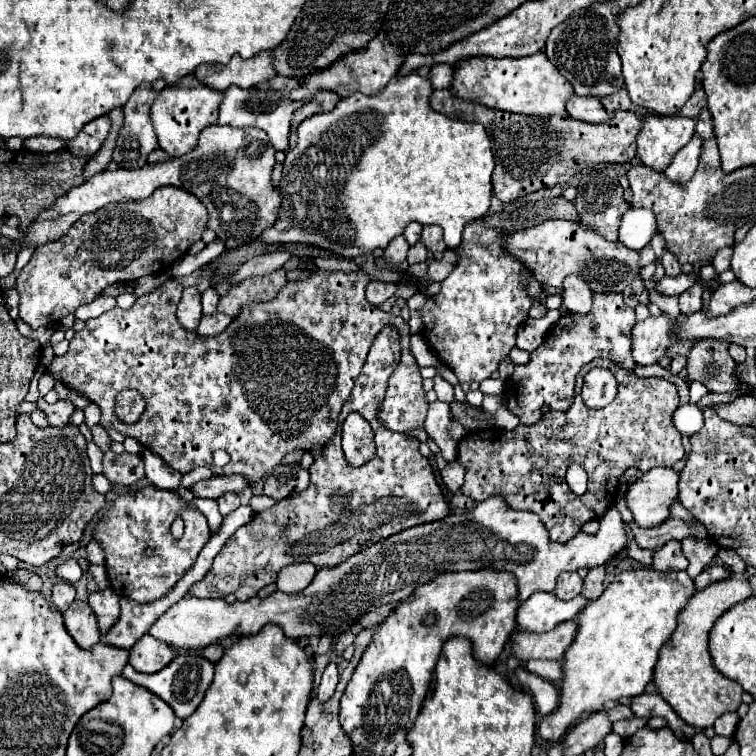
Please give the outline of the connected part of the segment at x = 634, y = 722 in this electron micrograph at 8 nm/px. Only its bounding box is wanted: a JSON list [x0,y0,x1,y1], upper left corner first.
[612,718,646,740]

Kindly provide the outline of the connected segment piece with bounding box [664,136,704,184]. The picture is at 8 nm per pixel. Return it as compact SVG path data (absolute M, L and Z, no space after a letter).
M694 136L694 140L690 140L690 144L686 144L686 148L682 148L682 152L678 152L678 156L674 156L670 168L666 168L666 172L664 172L666 178L676 184L688 182L698 168L702 144L704 144L704 140L700 136Z

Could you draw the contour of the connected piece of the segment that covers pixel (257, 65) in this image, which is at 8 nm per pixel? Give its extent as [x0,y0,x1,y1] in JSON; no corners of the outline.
[192,52,276,90]

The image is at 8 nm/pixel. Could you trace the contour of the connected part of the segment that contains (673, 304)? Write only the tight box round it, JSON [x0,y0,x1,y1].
[650,292,680,316]

